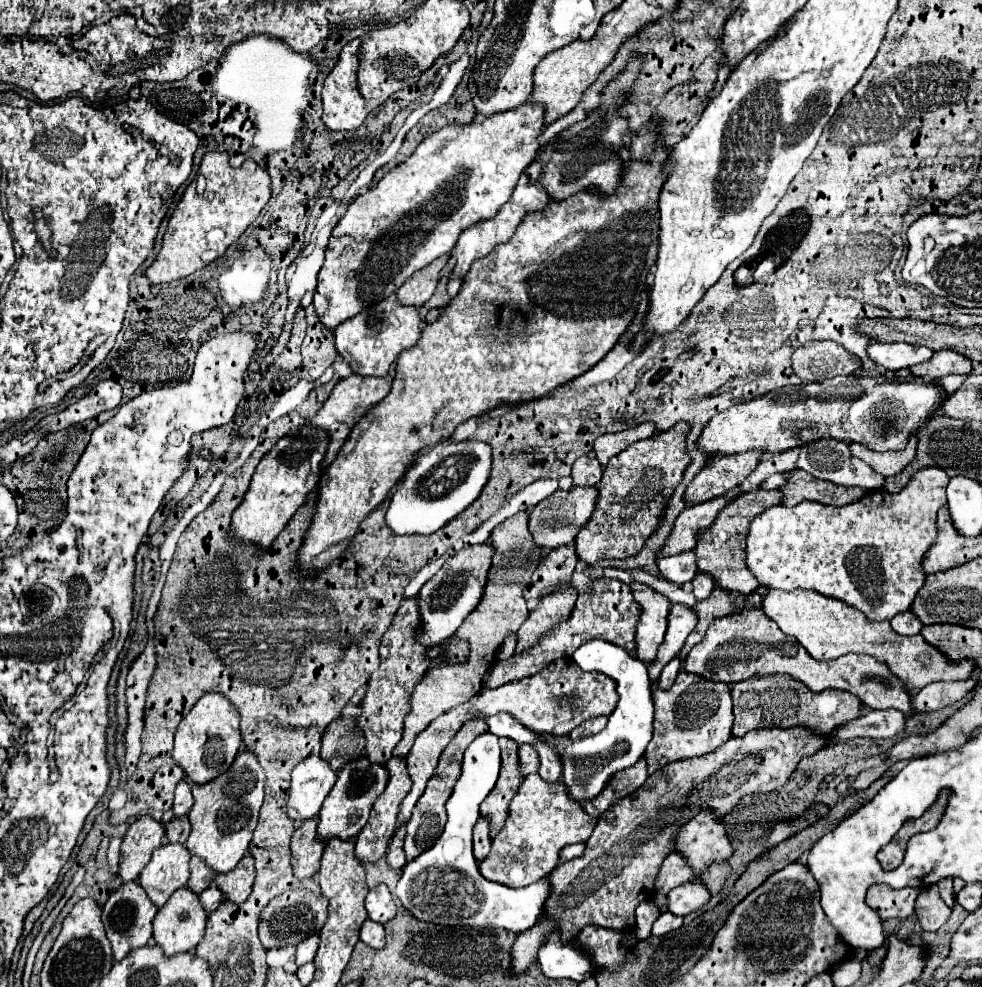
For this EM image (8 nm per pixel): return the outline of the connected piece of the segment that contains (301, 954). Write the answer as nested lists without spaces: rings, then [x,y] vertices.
[[[311,936],[305,942],[301,942],[297,946],[297,954],[295,954],[297,956],[297,966],[303,966],[305,962],[311,962],[315,958],[317,946],[319,946],[319,936]]]

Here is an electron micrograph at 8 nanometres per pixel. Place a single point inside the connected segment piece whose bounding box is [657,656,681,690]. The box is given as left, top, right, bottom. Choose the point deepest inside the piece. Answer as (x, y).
(672, 669)

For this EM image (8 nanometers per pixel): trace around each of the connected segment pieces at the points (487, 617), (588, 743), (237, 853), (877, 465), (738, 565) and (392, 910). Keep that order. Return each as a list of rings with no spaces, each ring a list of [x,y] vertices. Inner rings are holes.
[[[519,512],[517,516],[511,516],[505,520],[501,526],[493,528],[487,544],[495,548],[493,558],[491,558],[491,568],[489,568],[489,580],[485,586],[485,596],[481,598],[481,604],[465,618],[461,628],[451,636],[451,640],[465,640],[469,642],[469,656],[465,662],[451,664],[443,656],[443,648],[447,642],[437,644],[427,650],[427,658],[431,660],[429,670],[417,682],[417,686],[411,692],[411,710],[405,716],[405,726],[403,726],[403,738],[395,746],[393,756],[407,756],[411,750],[415,738],[441,714],[449,712],[457,704],[465,704],[465,700],[471,700],[477,692],[483,688],[483,676],[489,670],[489,666],[495,662],[495,654],[503,640],[517,632],[517,628],[525,622],[525,616],[529,614],[523,598],[523,588],[525,582],[531,578],[533,570],[541,562],[541,548],[533,544],[529,528],[527,528],[527,514]]]
[[[589,640],[581,644],[581,648],[575,650],[575,664],[583,670],[599,670],[607,676],[611,676],[617,682],[617,694],[619,704],[611,714],[611,720],[605,730],[599,734],[593,734],[583,740],[569,740],[567,736],[553,736],[553,734],[535,734],[533,730],[519,724],[509,714],[495,714],[495,716],[483,716],[485,724],[489,724],[489,730],[497,736],[509,736],[517,744],[535,744],[537,740],[545,738],[551,746],[557,748],[561,760],[563,760],[563,776],[565,784],[571,788],[571,796],[575,800],[589,800],[599,794],[599,790],[609,782],[609,778],[623,770],[633,766],[645,752],[651,734],[653,734],[653,686],[649,680],[647,666],[633,658],[629,652],[625,652],[621,646],[615,646],[605,640]]]
[[[239,750],[233,766],[225,774],[217,776],[209,784],[193,786],[195,804],[189,810],[191,834],[185,848],[205,860],[205,864],[209,864],[215,872],[231,872],[245,856],[253,838],[259,808],[263,804],[263,784],[265,774],[257,758],[247,750]]]
[[[909,436],[909,444],[905,450],[889,450],[883,454],[873,452],[859,442],[851,442],[849,448],[855,458],[861,458],[863,462],[867,462],[875,472],[879,472],[883,476],[893,476],[893,474],[901,472],[913,460],[915,450],[917,450],[917,438]]]
[[[755,490],[755,492],[741,492],[731,504],[727,504],[715,518],[713,526],[701,530],[697,534],[697,572],[709,574],[713,582],[723,590],[737,590],[737,592],[753,592],[757,588],[757,580],[753,580],[753,574],[745,566],[745,532],[749,528],[749,522],[761,514],[765,508],[775,506],[781,502],[779,490]]]
[[[377,884],[377,888],[373,888],[367,894],[365,910],[367,910],[369,918],[379,922],[379,924],[385,924],[385,922],[393,920],[393,916],[397,914],[397,906],[395,906],[393,896],[391,896],[391,892],[385,884]]]

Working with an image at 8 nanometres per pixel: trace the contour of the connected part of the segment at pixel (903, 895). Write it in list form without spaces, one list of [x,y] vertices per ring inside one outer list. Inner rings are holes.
[[[875,884],[867,892],[867,904],[879,912],[883,920],[901,918],[903,914],[915,912],[915,900],[921,894],[921,888],[901,888],[893,890],[885,884]]]

